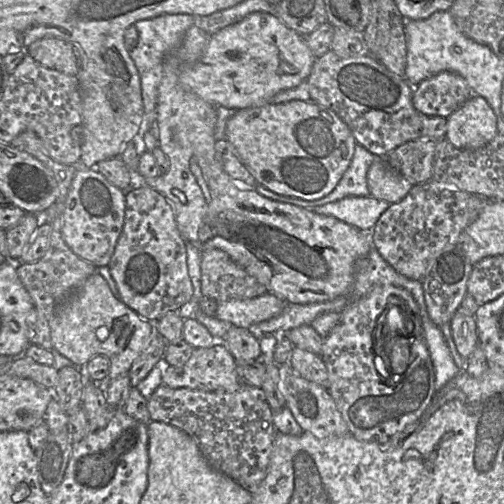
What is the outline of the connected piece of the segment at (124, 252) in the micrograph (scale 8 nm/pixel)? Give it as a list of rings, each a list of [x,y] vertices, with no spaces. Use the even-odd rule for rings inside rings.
[[[139,179],[137,183],[133,183],[133,186],[125,191],[124,226],[108,268],[122,302],[142,319],[154,324],[166,313],[179,311],[190,303],[193,300],[193,286],[188,274],[185,241],[178,230],[171,203],[158,191],[140,184]]]

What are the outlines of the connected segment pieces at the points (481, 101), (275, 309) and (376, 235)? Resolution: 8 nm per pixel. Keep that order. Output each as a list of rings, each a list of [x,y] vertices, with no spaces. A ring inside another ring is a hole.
[[[473,95],[447,118],[445,139],[459,149],[477,149],[497,133],[493,109],[483,97]]]
[[[267,293],[253,299],[218,303],[214,316],[232,326],[249,329],[253,325],[278,316],[286,304],[279,297]]]
[[[428,181],[413,185],[401,201],[391,204],[383,212],[369,231],[371,247],[374,246],[382,258],[398,273],[409,279],[423,281],[436,258],[458,245],[462,232],[478,218],[488,202],[486,198],[462,191],[447,183]]]

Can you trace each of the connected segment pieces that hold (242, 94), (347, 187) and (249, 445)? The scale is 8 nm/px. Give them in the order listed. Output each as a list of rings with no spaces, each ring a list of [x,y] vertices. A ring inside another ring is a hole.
[[[254,12],[211,35],[202,57],[186,64],[179,78],[203,100],[240,110],[263,106],[278,92],[297,87],[309,77],[316,59],[305,36],[287,27],[275,13]]]
[[[357,144],[351,163],[337,186],[330,194],[318,200],[307,201],[295,197],[281,196],[259,185],[255,187],[255,190],[260,196],[266,199],[301,208],[323,206],[346,197],[367,197],[370,196],[367,185],[367,172],[371,164],[376,160],[376,157],[364,147]]]
[[[162,384],[147,400],[147,408],[151,421],[163,422],[185,432],[213,469],[234,480],[250,494],[257,490],[266,477],[276,428],[273,423],[273,411],[261,388],[242,384],[234,392],[201,391],[188,388],[172,389]]]

